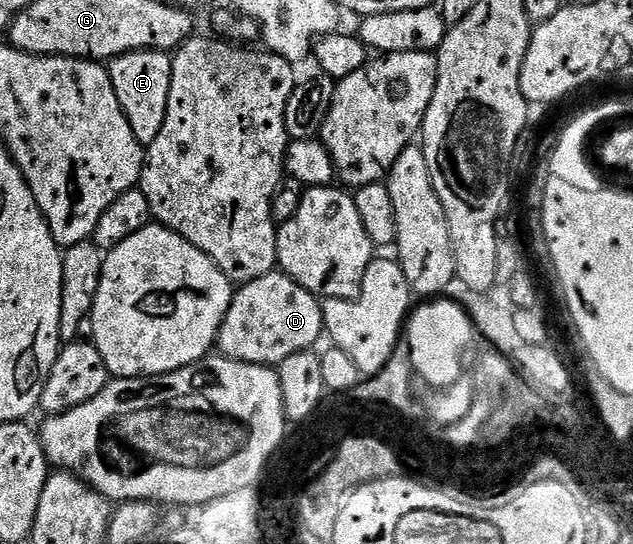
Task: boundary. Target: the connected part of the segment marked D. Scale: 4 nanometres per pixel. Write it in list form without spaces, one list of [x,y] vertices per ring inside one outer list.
[[[274,270],[235,289],[220,327],[218,352],[229,360],[278,366],[294,354],[315,349],[324,335],[321,301],[284,272]]]

